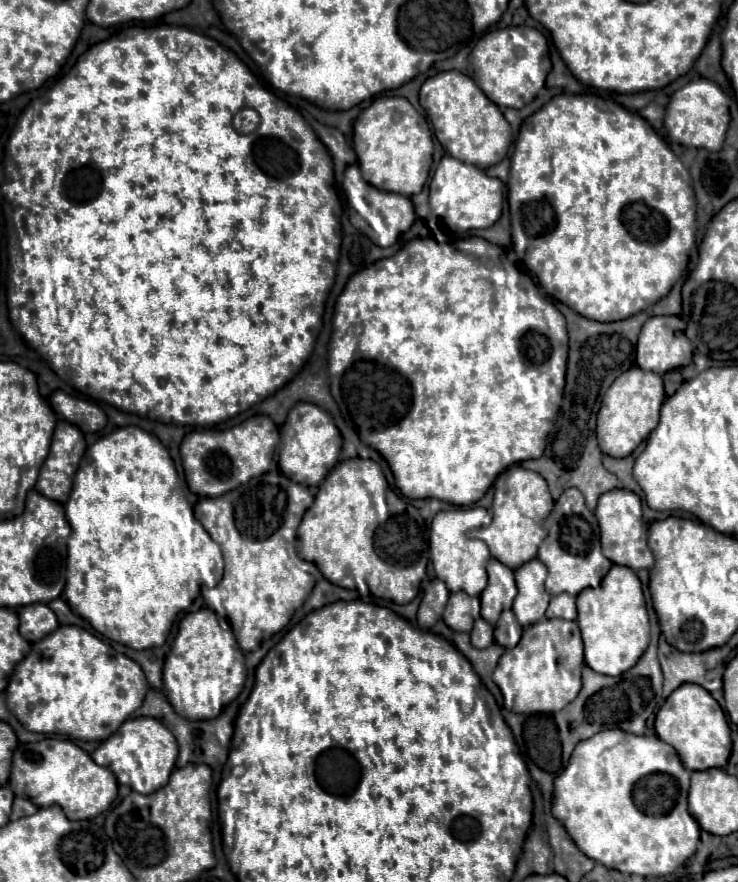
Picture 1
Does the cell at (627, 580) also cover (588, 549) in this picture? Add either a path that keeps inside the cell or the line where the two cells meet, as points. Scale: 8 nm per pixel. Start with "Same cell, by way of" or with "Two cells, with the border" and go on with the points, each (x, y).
Two cells, with the border (577, 597), (585, 589), (597, 588), (613, 564)

